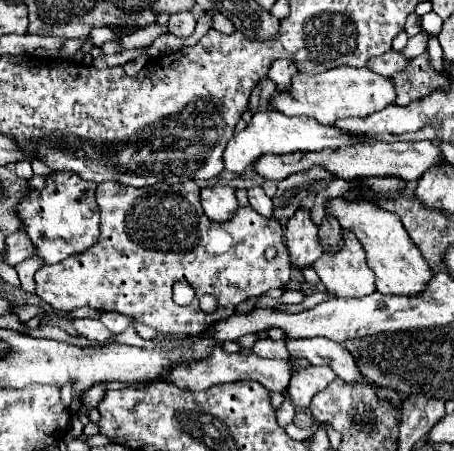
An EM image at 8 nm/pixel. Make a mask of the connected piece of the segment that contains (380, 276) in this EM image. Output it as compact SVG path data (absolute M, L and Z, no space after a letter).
M328 198L324 214L328 218L336 218L338 224L344 230L352 230L356 238L362 242L368 258L368 266L376 274L376 288L382 294L406 294L414 296L420 294L424 284L430 280L432 270L422 258L420 250L414 246L410 236L406 234L406 228L402 226L400 218L396 214L390 214L388 210L376 206L376 202L362 202L360 198L346 200L346 198Z

